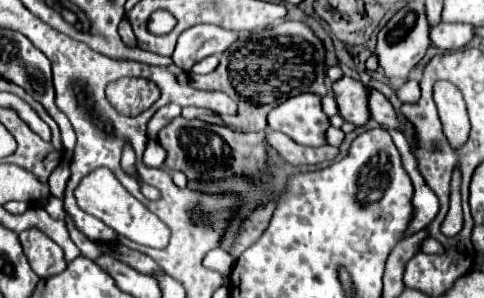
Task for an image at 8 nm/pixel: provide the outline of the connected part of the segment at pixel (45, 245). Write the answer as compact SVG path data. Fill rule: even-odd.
M27 229L19 233L19 241L23 245L25 257L29 259L29 265L39 277L51 277L65 271L67 261L63 249L41 229Z

